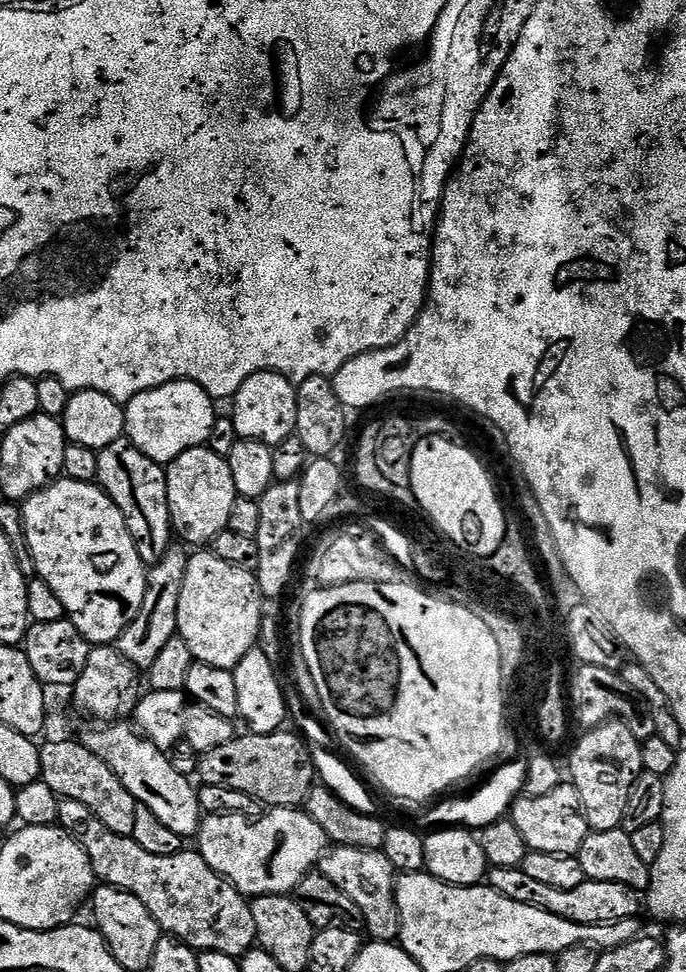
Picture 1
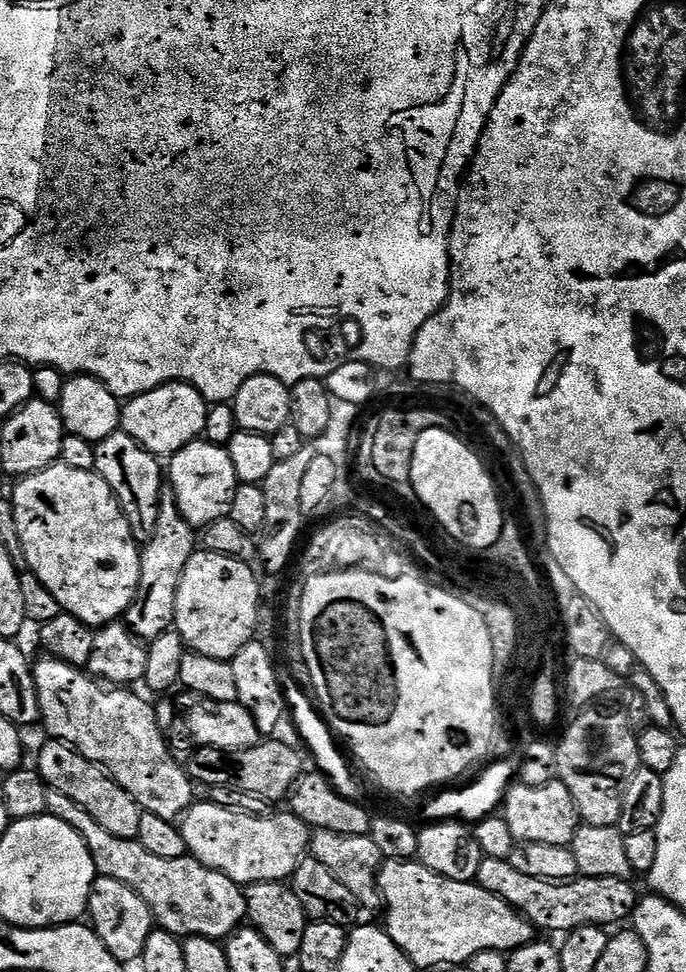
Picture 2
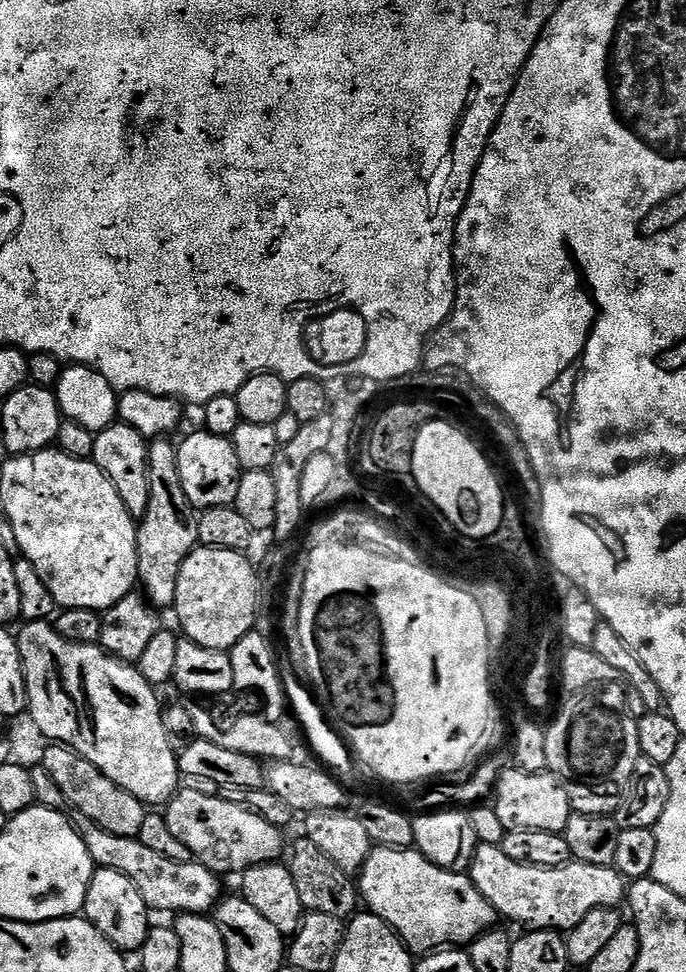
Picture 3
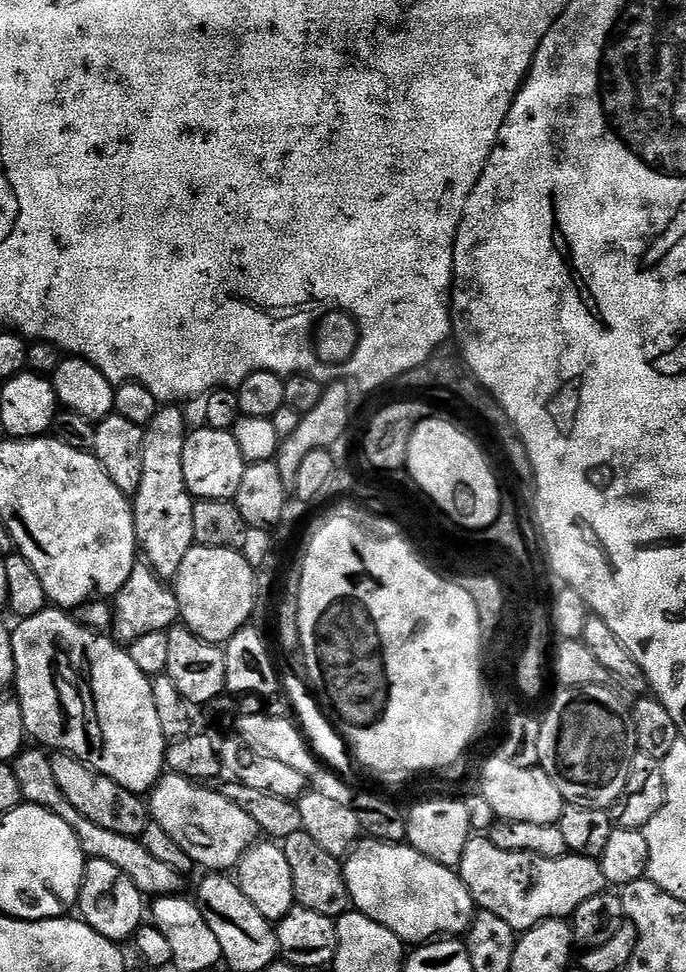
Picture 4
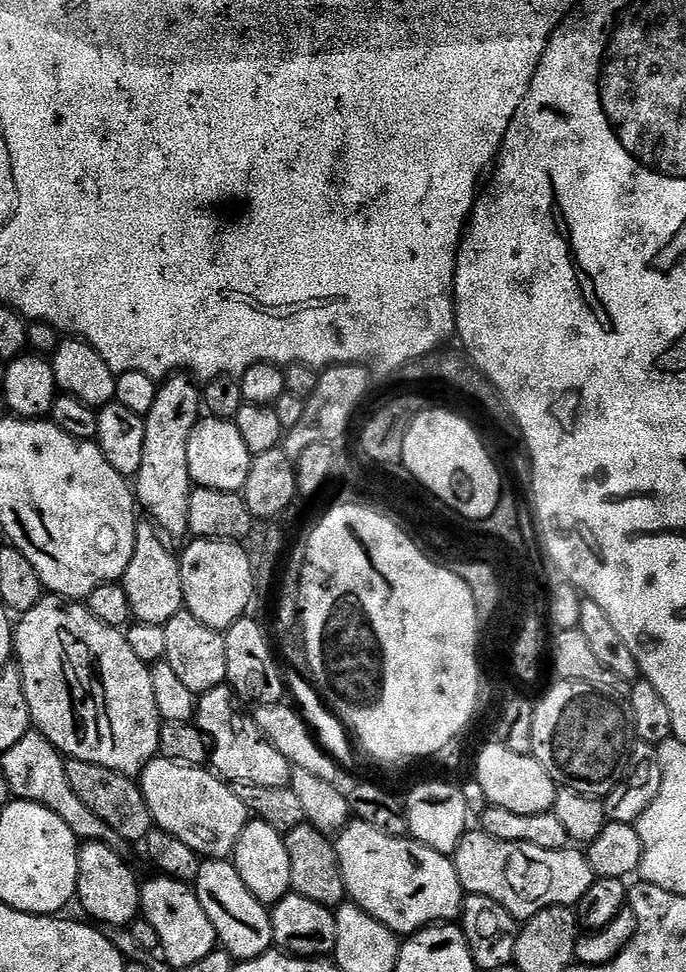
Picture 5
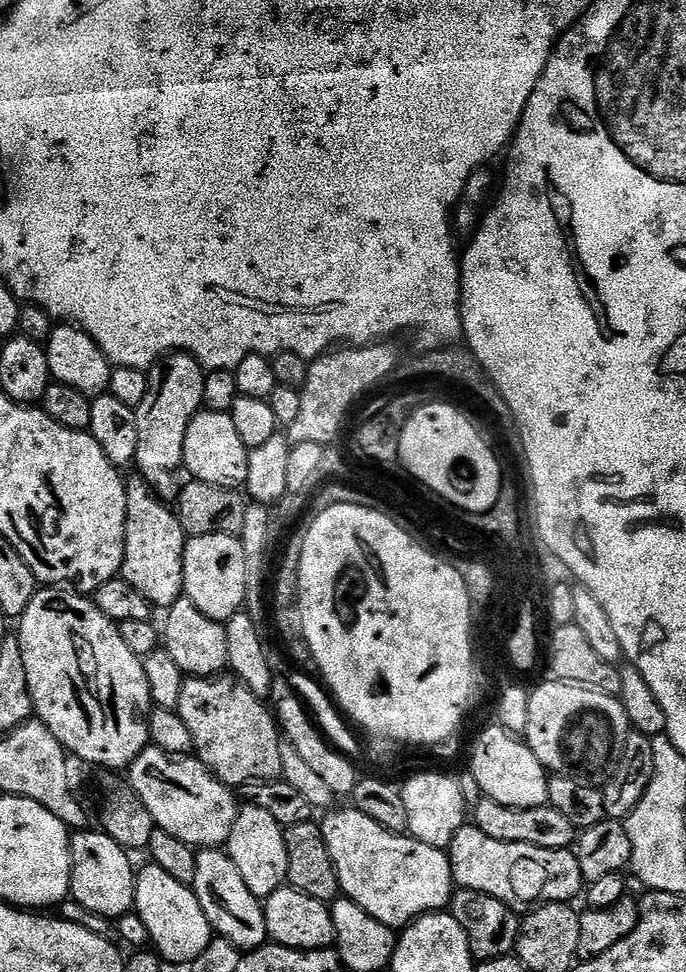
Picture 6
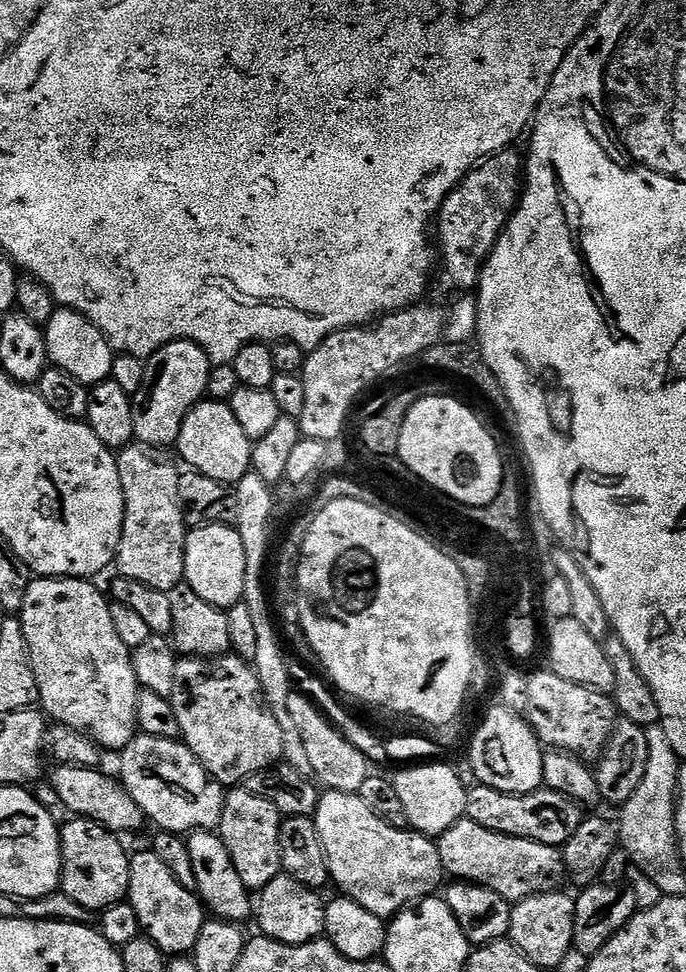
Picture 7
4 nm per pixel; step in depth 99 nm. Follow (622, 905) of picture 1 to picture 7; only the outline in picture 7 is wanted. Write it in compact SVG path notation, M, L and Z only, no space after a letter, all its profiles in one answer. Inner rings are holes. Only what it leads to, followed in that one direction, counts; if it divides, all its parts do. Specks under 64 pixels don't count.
M467 818L454 822L450 830L443 832L438 838L436 849L449 877L486 886L510 902L557 891L563 885L560 883L566 880L564 854L560 848L491 832L486 830L486 826L478 826L478 822L470 822Z

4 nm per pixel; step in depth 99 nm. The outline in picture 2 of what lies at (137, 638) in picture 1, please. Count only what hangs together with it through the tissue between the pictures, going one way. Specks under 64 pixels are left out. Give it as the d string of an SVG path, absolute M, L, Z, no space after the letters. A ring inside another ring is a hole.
M165 491L160 502L160 517L153 536L149 536L140 553L140 591L126 613L128 629L145 642L157 640L176 622L178 586L186 570L186 562L198 551L198 532L178 510L176 496Z

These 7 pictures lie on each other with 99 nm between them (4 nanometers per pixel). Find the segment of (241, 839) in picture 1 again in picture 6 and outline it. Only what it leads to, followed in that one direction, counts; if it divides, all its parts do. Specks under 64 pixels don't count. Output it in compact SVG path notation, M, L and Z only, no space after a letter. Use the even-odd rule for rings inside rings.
M151 746L130 766L132 789L146 802L146 810L154 818L156 827L182 838L197 850L220 848L227 845L230 830L238 811L238 803L232 797L233 789L224 784L202 761L195 758L167 756Z

